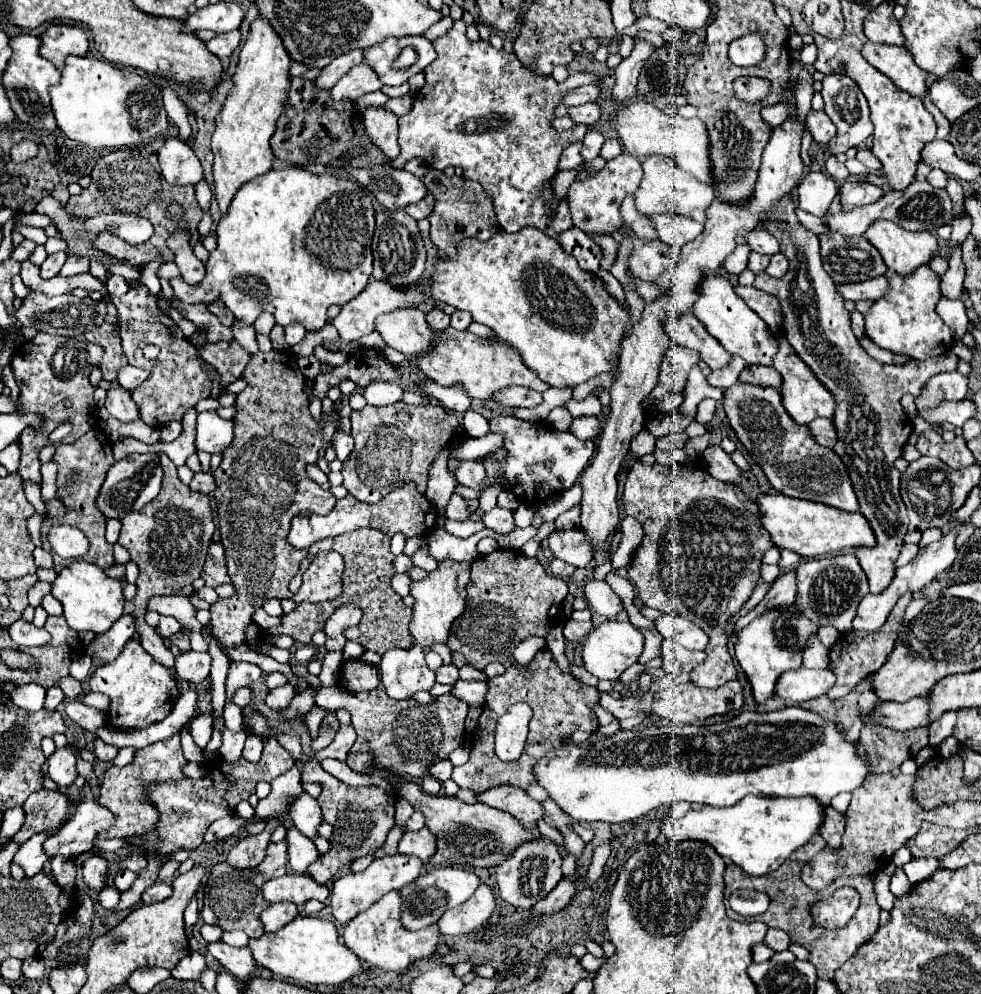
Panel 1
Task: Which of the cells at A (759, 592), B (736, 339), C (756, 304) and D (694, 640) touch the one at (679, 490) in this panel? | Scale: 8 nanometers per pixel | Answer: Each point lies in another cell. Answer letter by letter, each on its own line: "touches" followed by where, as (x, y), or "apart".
A: touches (750, 596)
B: apart
C: apart
D: touches (693, 623)

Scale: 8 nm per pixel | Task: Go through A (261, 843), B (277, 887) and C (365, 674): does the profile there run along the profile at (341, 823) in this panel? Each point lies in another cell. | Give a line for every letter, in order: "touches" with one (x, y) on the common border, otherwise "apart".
A: apart
B: touches (314, 879)
C: apart

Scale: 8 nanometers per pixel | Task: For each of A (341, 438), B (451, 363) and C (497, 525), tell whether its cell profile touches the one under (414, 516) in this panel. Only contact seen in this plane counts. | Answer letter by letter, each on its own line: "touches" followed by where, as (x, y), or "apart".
A: apart
B: apart
C: apart

